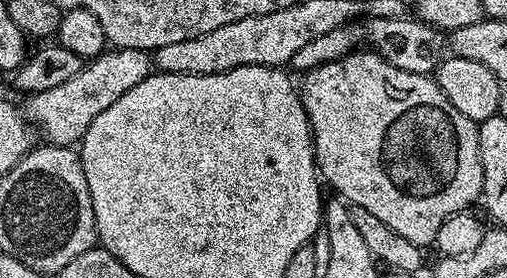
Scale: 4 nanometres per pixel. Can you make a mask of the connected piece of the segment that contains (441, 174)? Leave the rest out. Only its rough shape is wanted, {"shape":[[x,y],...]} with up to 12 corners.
{"shape":[[358,48],[308,71],[324,185],[425,248],[478,123]]}

